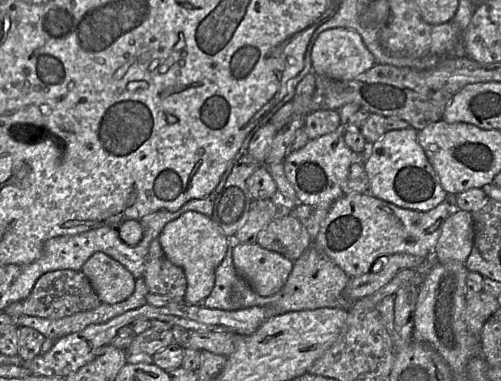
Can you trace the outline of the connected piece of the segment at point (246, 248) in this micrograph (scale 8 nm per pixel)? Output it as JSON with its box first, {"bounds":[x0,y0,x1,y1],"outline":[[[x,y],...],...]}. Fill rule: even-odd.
{"bounds":[232,240,292,296],"outline":[[[235,240],[232,250],[235,270],[260,296],[270,296],[285,284],[292,261],[255,243]]]}

